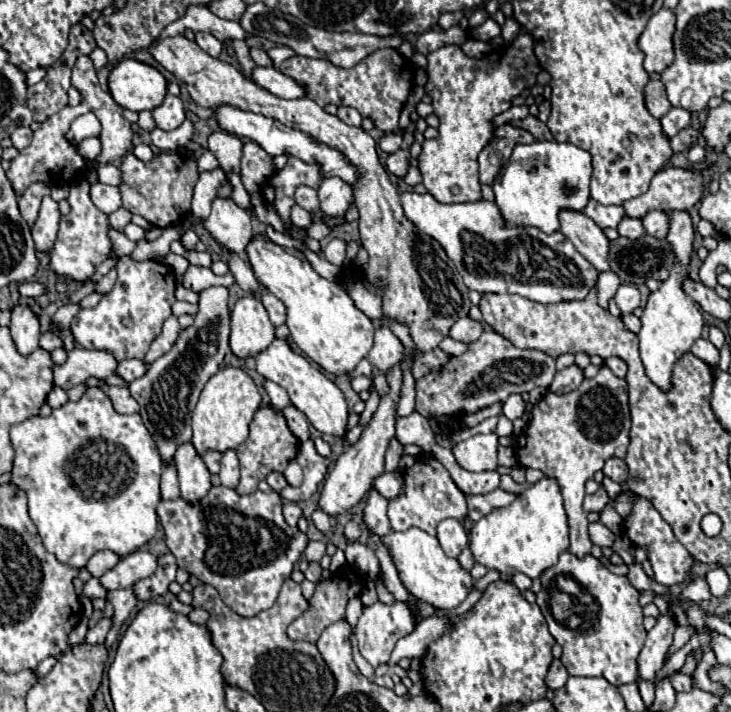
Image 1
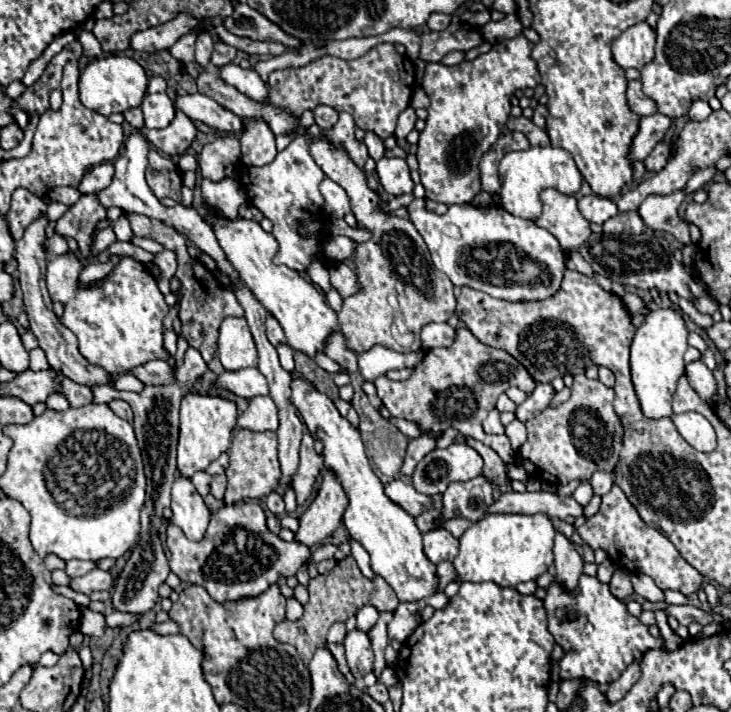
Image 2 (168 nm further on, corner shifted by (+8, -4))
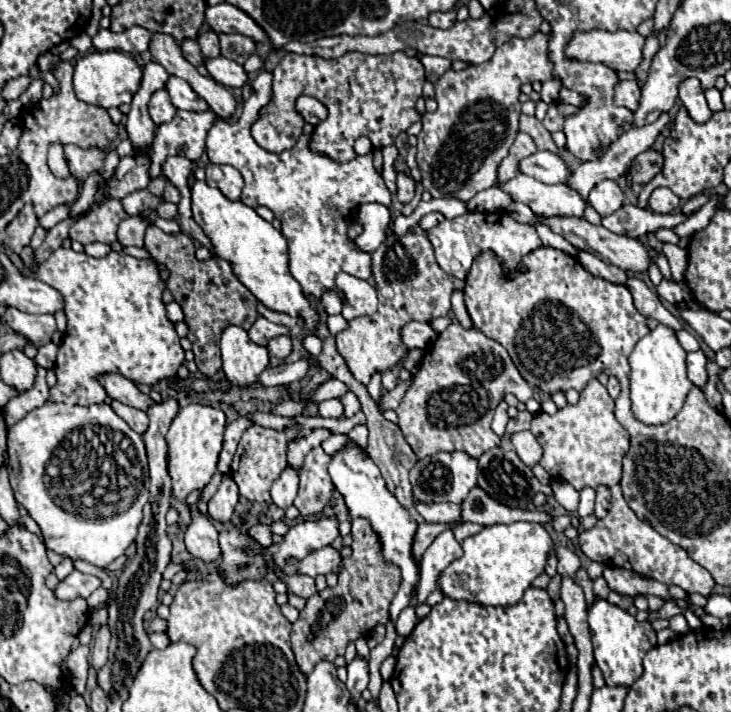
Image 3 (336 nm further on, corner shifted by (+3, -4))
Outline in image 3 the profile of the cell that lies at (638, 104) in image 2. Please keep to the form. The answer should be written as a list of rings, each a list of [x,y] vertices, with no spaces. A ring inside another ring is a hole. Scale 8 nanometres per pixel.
[[[624,80],[624,82],[620,82],[616,86],[616,94],[614,94],[616,104],[620,104],[620,106],[632,110],[632,112],[636,112],[638,104],[640,104],[640,98],[642,98],[642,88],[640,88],[640,84],[636,80],[634,82]]]

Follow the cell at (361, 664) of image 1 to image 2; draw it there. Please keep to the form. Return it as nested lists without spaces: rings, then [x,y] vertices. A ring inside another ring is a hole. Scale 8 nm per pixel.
[[[351,556],[343,558],[341,562],[337,562],[337,566],[335,566],[329,574],[313,578],[313,580],[309,582],[307,590],[309,590],[309,602],[305,604],[303,616],[301,616],[299,620],[295,620],[295,622],[283,620],[281,624],[275,626],[273,636],[275,636],[279,642],[293,644],[305,664],[309,664],[309,660],[311,660],[311,656],[313,656],[313,652],[315,652],[317,648],[326,646],[334,656],[340,672],[345,675],[350,672],[350,668],[346,661],[343,644],[327,642],[327,632],[329,632],[331,624],[335,624],[335,622],[345,622],[347,618],[351,618],[353,614],[357,614],[357,610],[361,610],[361,608],[367,606],[367,604],[375,606],[379,612],[393,612],[393,610],[397,608],[399,600],[397,600],[395,592],[391,592],[391,586],[389,586],[381,576],[365,578]]]

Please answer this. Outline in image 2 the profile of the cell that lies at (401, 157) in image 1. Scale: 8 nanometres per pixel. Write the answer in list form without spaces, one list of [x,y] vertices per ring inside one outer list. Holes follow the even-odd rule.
[[[383,156],[377,162],[377,174],[381,180],[381,186],[389,194],[411,194],[413,192],[413,180],[409,176],[409,166],[401,158],[387,158]]]

